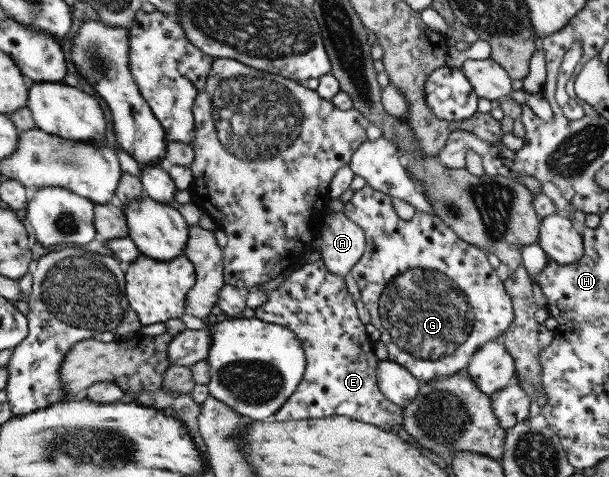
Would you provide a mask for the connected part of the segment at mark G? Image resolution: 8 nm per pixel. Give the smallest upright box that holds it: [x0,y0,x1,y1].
[341,184,513,382]

